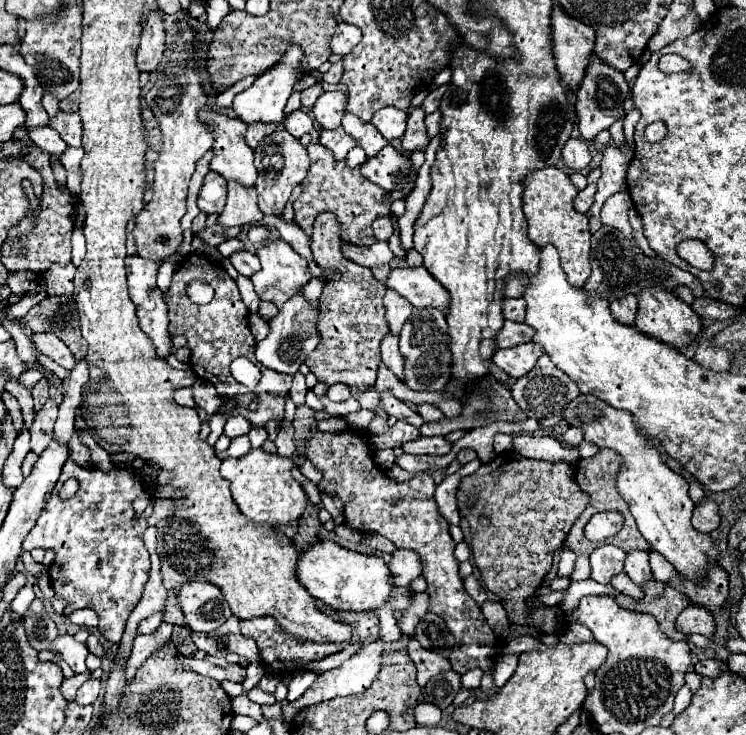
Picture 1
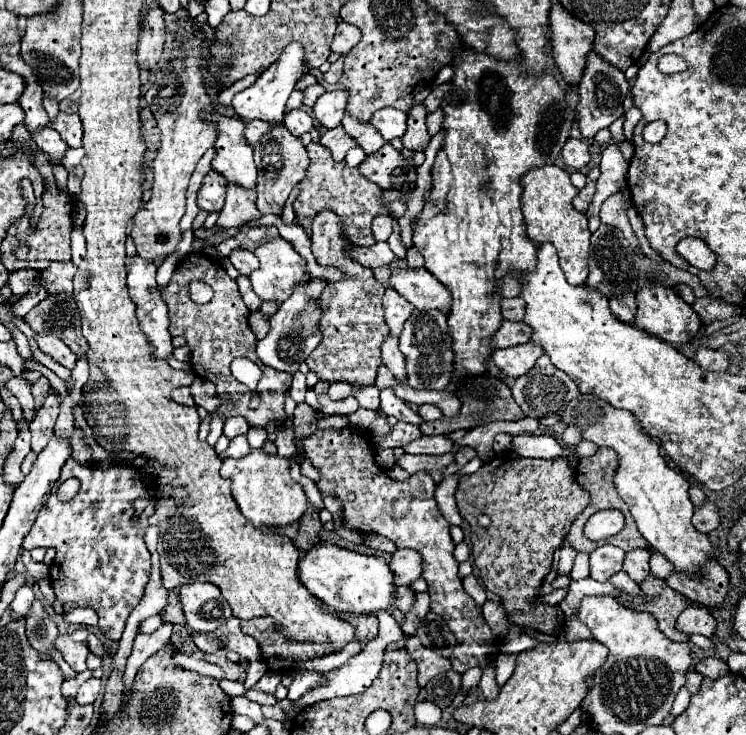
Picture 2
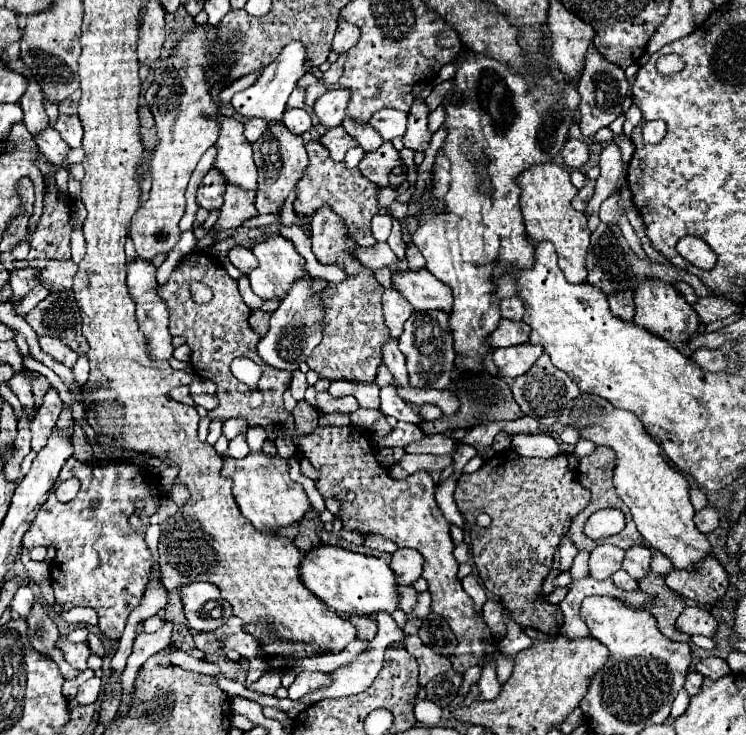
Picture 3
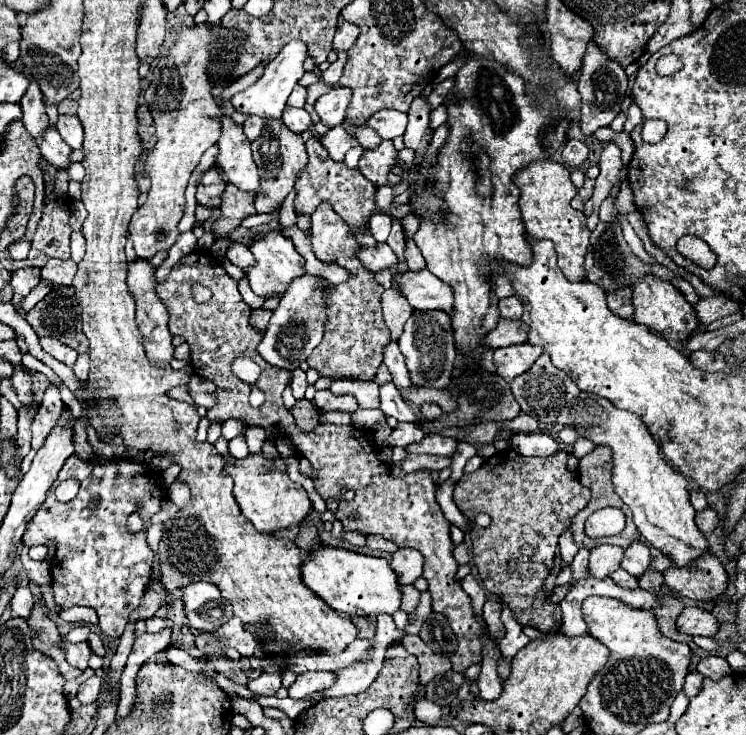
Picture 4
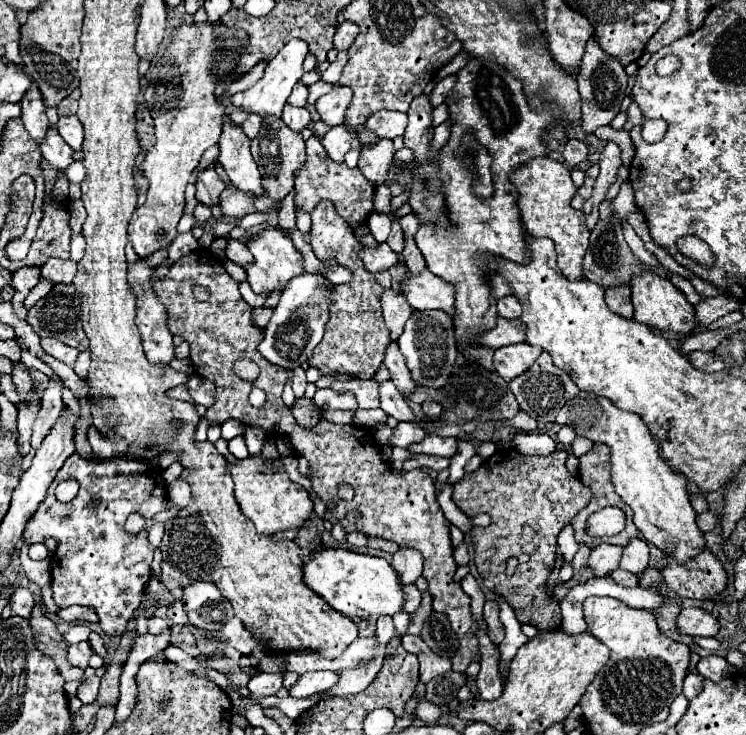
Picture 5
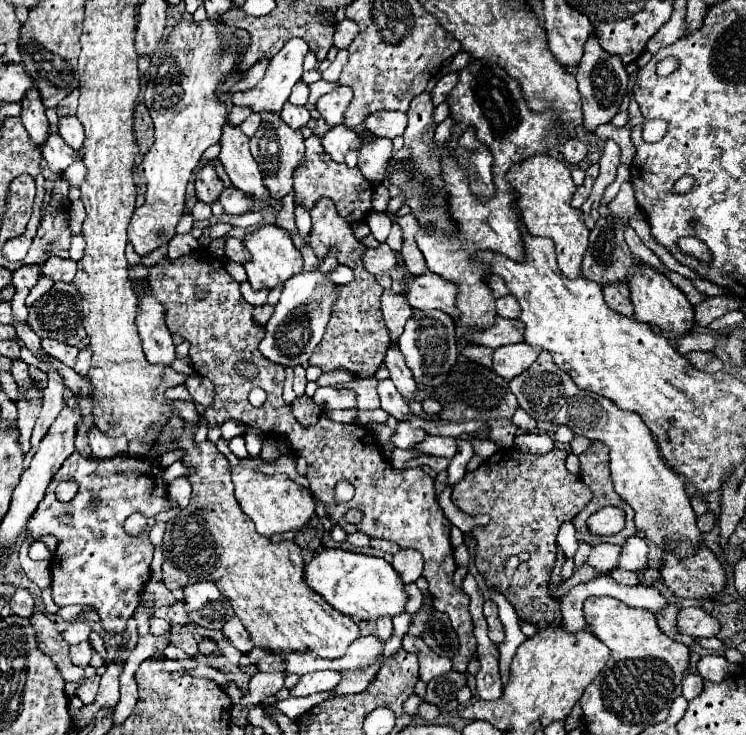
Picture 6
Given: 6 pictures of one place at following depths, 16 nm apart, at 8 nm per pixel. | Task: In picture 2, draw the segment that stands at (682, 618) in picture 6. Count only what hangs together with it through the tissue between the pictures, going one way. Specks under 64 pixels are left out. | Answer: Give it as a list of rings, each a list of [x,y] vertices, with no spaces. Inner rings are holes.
[[[688,606],[676,620],[676,628],[688,636],[702,634],[702,636],[714,636],[716,632],[716,620],[704,606]]]

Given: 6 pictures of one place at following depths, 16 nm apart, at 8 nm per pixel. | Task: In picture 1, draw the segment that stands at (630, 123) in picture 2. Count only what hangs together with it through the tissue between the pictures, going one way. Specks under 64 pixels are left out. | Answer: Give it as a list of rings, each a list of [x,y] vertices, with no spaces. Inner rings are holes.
[[[636,108],[630,110],[630,112],[626,112],[626,116],[624,116],[624,134],[626,134],[626,140],[630,142],[630,146],[634,146],[632,134],[634,134],[634,126],[636,126],[638,120],[640,120],[640,112]]]

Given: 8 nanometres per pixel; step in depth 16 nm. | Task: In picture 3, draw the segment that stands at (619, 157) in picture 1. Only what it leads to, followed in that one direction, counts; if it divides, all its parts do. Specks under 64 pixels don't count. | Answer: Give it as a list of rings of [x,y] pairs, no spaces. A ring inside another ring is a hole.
[[[610,142],[606,144],[606,148],[602,150],[600,154],[600,176],[596,180],[596,188],[594,188],[594,196],[590,198],[590,202],[586,204],[586,218],[588,218],[588,228],[590,230],[596,230],[598,226],[598,210],[600,210],[600,204],[614,192],[614,188],[622,186],[624,184],[624,178],[622,178],[622,172],[626,170],[626,164],[622,162],[622,156],[620,156],[620,148]]]

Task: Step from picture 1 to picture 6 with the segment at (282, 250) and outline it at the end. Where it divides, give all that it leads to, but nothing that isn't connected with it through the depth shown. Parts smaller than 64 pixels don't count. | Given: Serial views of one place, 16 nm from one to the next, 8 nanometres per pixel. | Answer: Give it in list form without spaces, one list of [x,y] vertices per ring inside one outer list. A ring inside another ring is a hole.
[[[262,224],[254,232],[246,232],[246,236],[242,238],[242,244],[250,252],[250,260],[244,262],[244,270],[248,274],[252,288],[256,288],[256,290],[262,286],[274,288],[278,282],[286,282],[292,274],[302,270],[302,254],[294,246],[290,234],[280,226]]]

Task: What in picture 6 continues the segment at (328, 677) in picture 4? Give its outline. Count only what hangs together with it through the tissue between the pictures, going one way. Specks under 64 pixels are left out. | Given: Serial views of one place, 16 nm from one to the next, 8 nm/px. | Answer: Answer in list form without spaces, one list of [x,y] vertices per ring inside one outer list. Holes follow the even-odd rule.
[[[334,670],[324,672],[312,672],[300,678],[300,682],[290,690],[292,696],[308,696],[320,690],[334,690],[342,682],[342,674]]]

